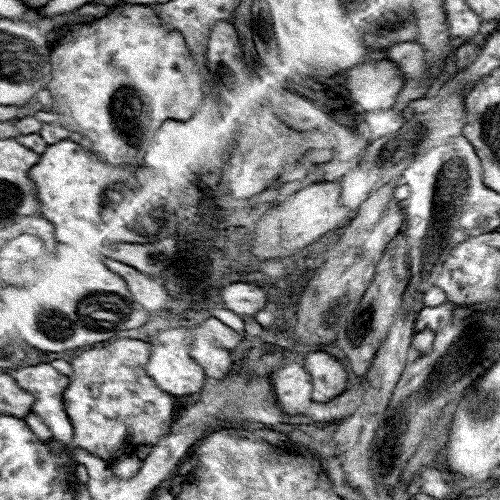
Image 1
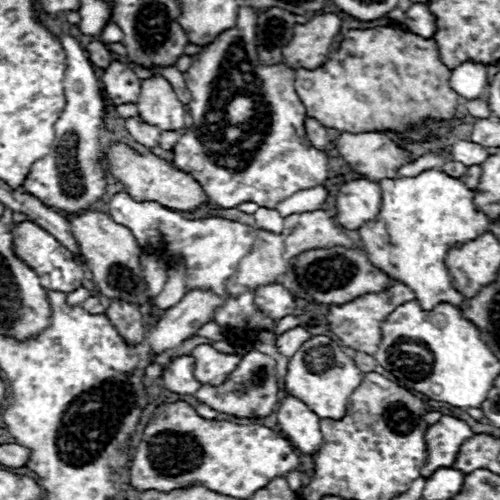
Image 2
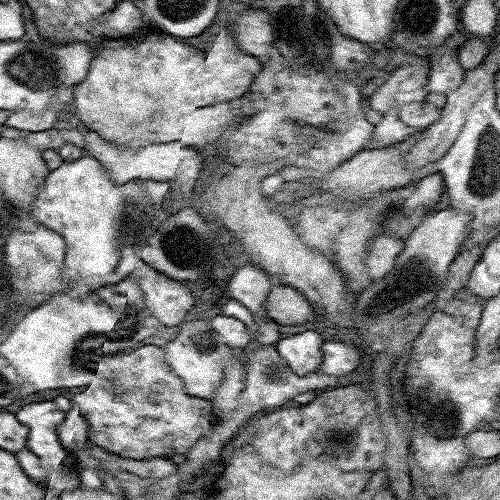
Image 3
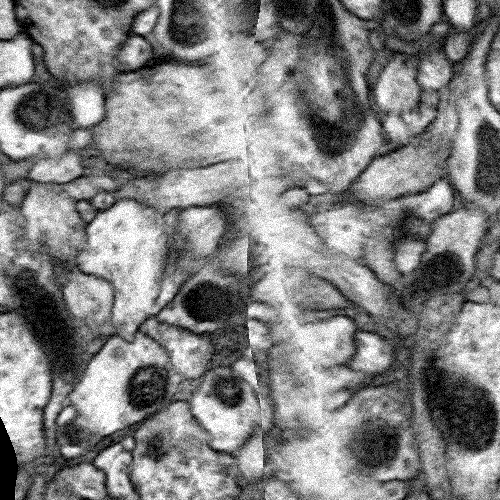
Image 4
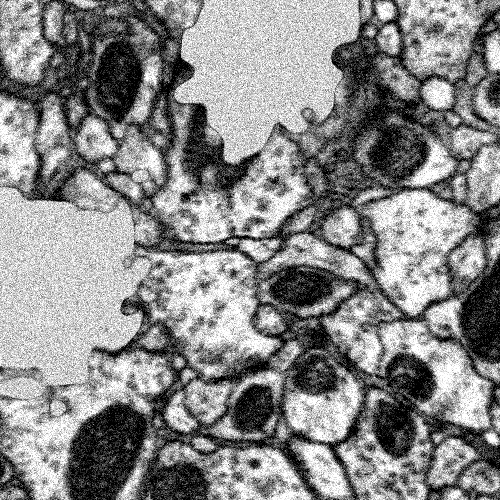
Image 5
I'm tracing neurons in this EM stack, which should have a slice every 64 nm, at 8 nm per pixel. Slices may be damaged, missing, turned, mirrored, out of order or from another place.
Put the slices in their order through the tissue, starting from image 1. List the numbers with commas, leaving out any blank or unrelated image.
1, 3, 4, 2, 5

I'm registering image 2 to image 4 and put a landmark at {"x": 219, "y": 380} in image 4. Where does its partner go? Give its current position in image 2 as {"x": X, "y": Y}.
{"x": 324, "y": 350}

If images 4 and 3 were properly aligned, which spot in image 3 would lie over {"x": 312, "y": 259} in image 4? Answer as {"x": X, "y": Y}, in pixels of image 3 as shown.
{"x": 286, "y": 264}

